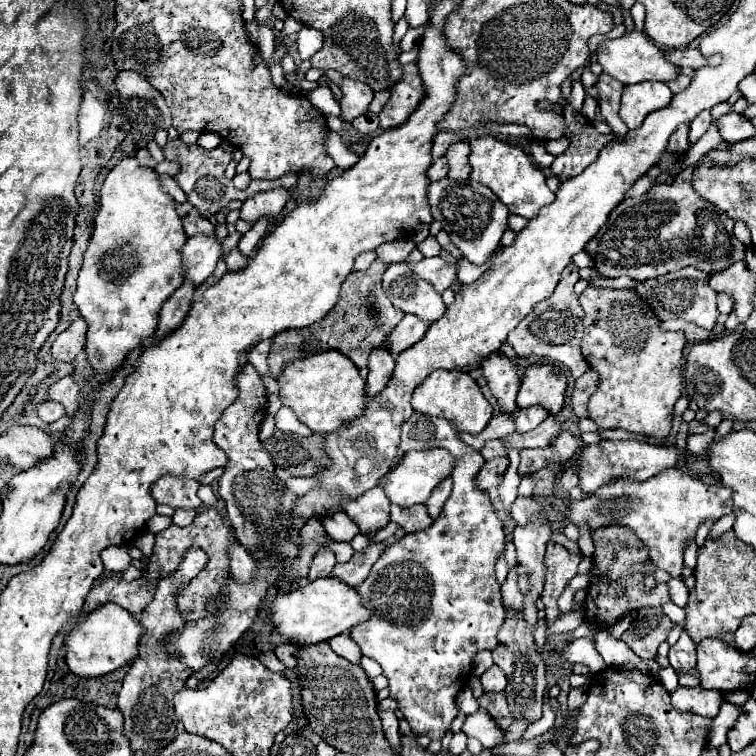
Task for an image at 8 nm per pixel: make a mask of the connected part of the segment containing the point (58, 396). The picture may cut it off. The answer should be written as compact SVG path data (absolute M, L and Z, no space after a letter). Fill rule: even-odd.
M63 377L59 379L57 383L53 383L49 389L47 389L47 395L51 401L57 401L65 407L65 413L69 417L75 415L75 411L79 409L81 405L81 391L77 387L77 383L73 381L73 377Z

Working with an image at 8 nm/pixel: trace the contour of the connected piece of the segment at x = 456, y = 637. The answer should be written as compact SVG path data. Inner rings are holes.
M413 413L401 427L401 441L397 447L403 453L411 449L447 449L455 457L451 475L453 493L431 527L419 533L407 533L403 539L387 547L371 567L369 577L355 587L361 595L361 603L371 611L371 617L351 629L351 639L361 647L365 657L375 659L383 667L383 675L389 679L391 697L399 703L411 729L417 735L441 739L457 715L455 695L471 673L475 653L483 649L493 651L499 645L497 633L505 621L505 611L501 605L501 589L495 581L495 563L505 553L505 533L503 521L497 517L489 493L475 485L475 477L485 459L479 451L459 443L453 423L443 417Z

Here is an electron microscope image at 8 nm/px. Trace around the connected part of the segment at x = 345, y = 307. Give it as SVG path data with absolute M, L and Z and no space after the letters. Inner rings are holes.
M377 259L369 269L353 271L345 279L345 283L341 285L337 305L321 321L317 321L309 327L303 327L303 329L285 329L279 335L275 335L273 345L271 345L271 353L269 353L269 375L279 375L281 367L285 363L317 355L325 349L341 351L359 369L367 367L367 359L369 359L371 349L377 347L385 339L385 329L393 329L405 317L405 313L401 309L393 307L393 303L389 301L389 298L381 289L381 279L383 279L383 273L385 273L387 267L389 267L387 263ZM367 293L373 293L377 297L377 303L375 303L373 311L369 311L365 307L365 303L361 303L361 295L365 297Z

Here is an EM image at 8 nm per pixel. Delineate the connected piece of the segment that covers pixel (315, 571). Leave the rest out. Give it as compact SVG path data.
M329 547L321 549L321 551L313 557L313 563L311 563L311 569L309 569L307 579L313 581L313 579L319 579L319 577L329 577L333 565L335 565L335 555L331 553L331 549L329 549Z

